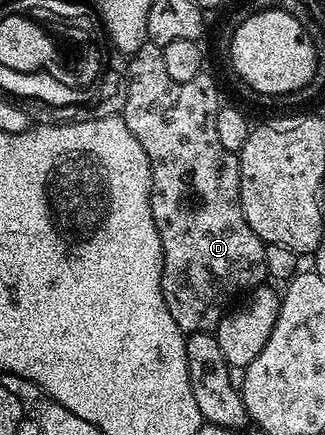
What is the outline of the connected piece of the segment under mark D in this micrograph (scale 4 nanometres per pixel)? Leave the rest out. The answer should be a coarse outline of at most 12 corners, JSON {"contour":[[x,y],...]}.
{"contour":[[128,60],[160,285],[186,334],[269,279],[215,78]]}

